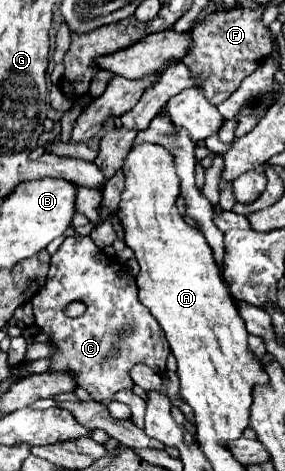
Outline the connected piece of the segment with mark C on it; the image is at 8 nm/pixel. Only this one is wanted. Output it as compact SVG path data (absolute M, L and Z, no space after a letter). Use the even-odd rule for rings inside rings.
M74 235L64 239L52 255L44 287L40 287L30 303L34 307L34 325L56 347L56 353L48 357L48 371L68 371L76 385L86 389L94 401L102 403L112 399L120 389L132 389L130 369L136 363L148 365L158 375L166 373L170 345L162 327L140 303L134 277L128 269L98 249L90 237ZM72 301L86 305L86 311L76 319L64 315L66 305Z

